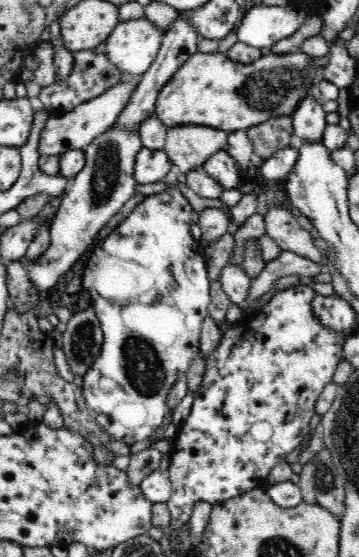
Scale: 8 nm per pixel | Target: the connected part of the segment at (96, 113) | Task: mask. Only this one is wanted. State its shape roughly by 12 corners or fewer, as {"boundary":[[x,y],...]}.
{"boundary":[[121,80],[63,115],[50,115],[41,155],[82,150],[106,132],[138,81]]}

